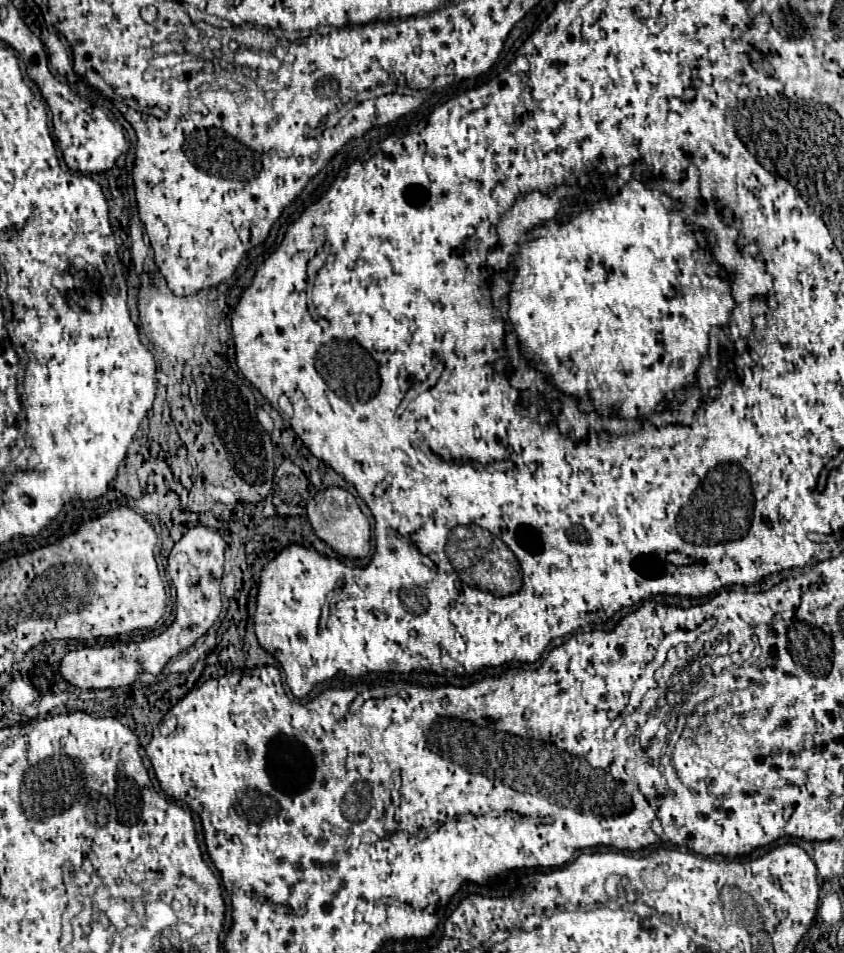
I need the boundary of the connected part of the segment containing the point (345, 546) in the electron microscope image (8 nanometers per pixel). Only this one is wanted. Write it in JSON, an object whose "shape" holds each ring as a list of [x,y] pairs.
{"shape":[[[327,487],[319,491],[309,503],[307,503],[307,515],[309,521],[325,543],[329,543],[339,555],[343,557],[365,557],[369,553],[369,539],[371,539],[371,525],[369,519],[363,515],[357,499],[351,491],[343,487]]]}

